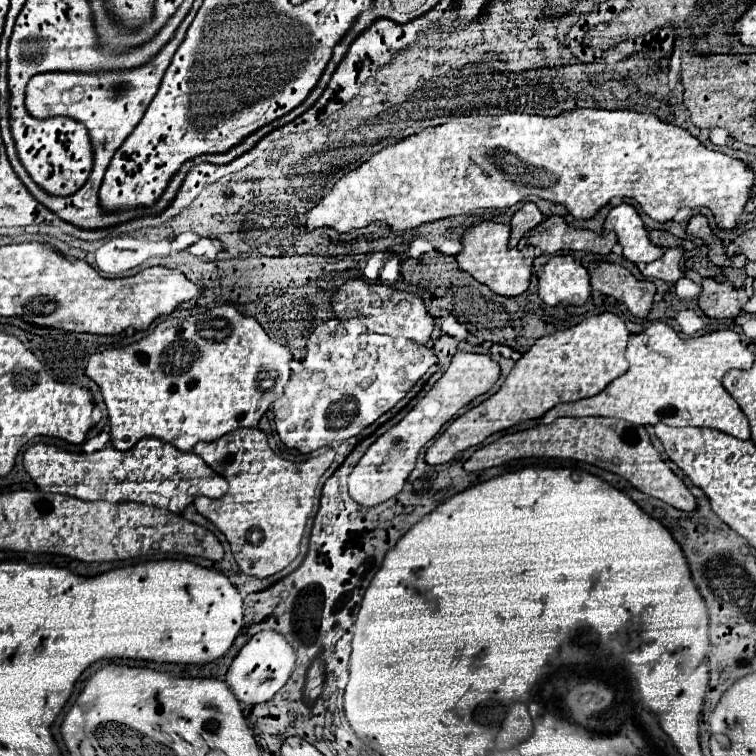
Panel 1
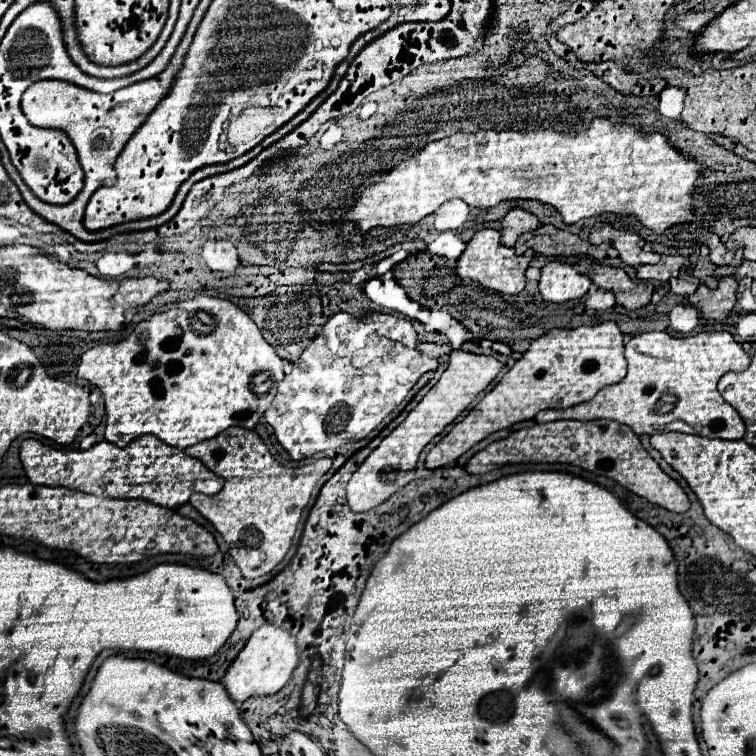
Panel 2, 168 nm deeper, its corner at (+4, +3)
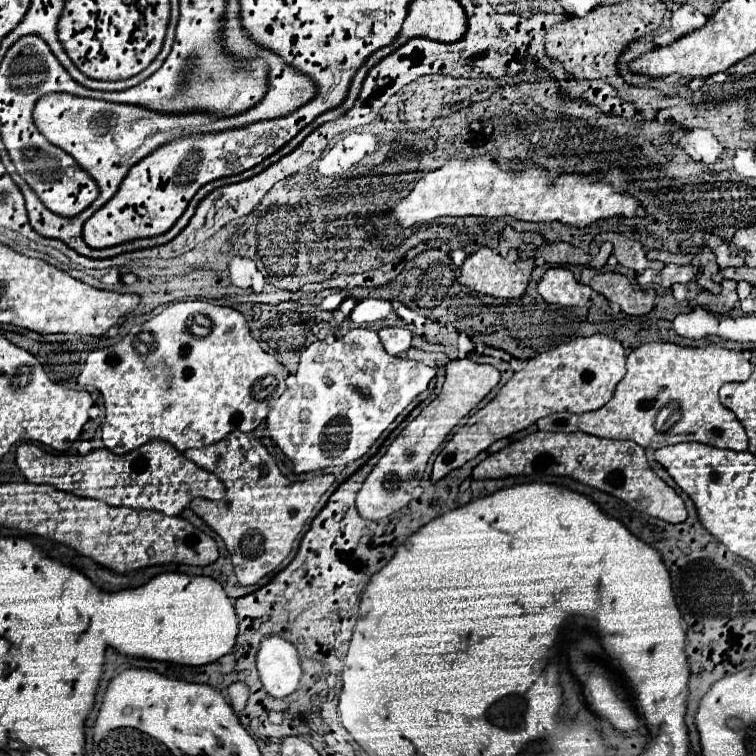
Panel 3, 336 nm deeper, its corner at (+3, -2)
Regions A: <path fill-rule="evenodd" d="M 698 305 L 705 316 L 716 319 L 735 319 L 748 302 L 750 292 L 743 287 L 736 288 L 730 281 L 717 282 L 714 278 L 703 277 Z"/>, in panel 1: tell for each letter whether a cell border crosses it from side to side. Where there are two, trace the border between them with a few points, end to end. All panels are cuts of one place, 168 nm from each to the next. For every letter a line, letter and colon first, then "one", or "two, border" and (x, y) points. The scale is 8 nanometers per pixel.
A: one

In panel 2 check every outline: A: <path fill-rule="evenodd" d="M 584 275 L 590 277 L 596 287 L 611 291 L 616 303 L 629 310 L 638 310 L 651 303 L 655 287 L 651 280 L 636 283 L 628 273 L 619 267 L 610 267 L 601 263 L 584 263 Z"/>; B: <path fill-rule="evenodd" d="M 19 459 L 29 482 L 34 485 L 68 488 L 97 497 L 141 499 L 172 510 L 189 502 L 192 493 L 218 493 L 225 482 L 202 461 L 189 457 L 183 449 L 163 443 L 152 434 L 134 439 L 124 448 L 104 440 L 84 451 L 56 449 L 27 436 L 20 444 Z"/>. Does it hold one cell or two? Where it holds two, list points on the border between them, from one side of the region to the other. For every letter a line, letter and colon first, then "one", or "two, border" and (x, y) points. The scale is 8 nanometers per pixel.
A: one
B: one

